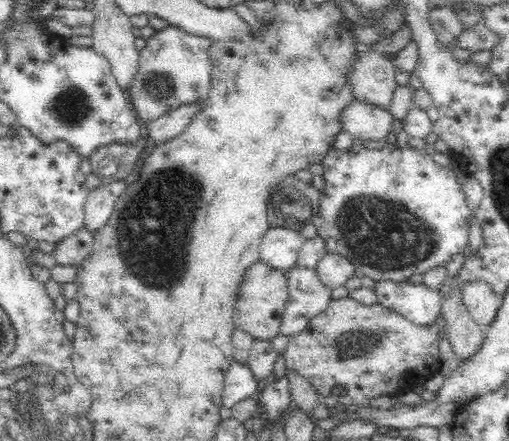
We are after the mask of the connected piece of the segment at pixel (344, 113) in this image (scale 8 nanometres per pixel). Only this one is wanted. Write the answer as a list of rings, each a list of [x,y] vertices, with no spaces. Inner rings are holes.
[[[351,98],[338,111],[339,128],[356,142],[379,144],[391,130],[391,116],[385,106]]]

